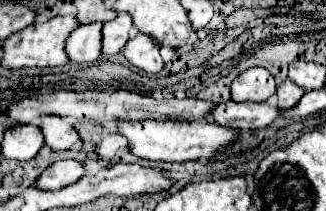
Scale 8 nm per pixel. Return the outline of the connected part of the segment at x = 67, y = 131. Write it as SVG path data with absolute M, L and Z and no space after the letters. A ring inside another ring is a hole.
M57 116L43 118L41 132L45 134L45 144L51 146L53 150L73 150L73 148L79 150L83 142L73 126L73 120L69 118L57 118Z

